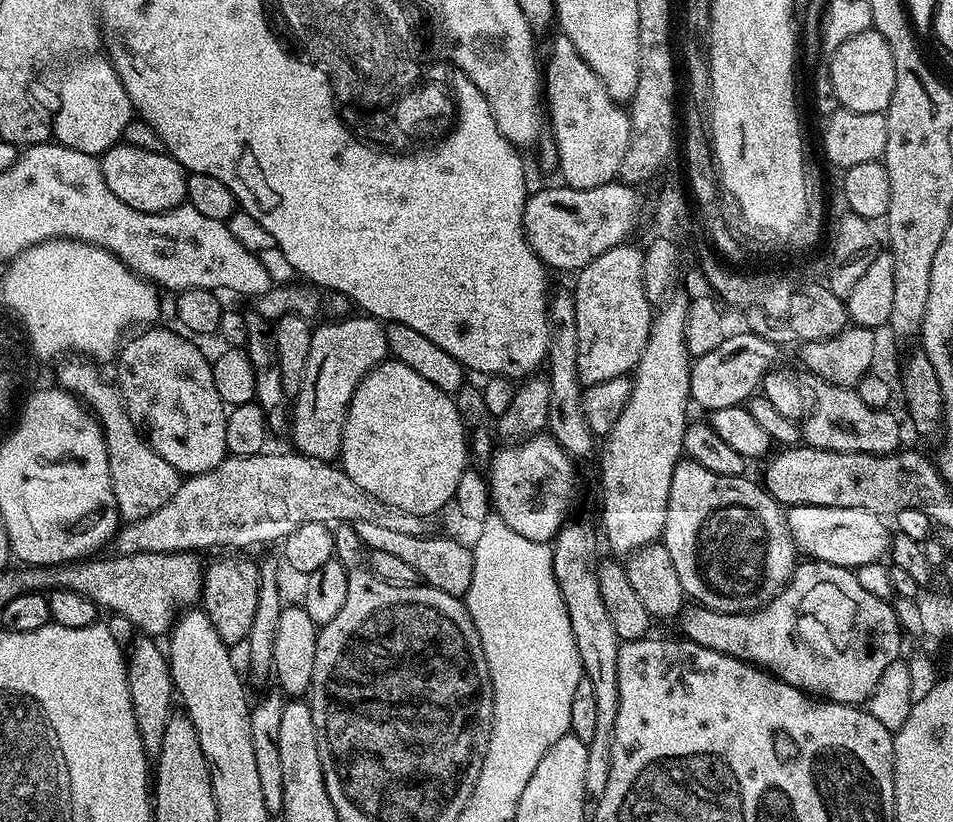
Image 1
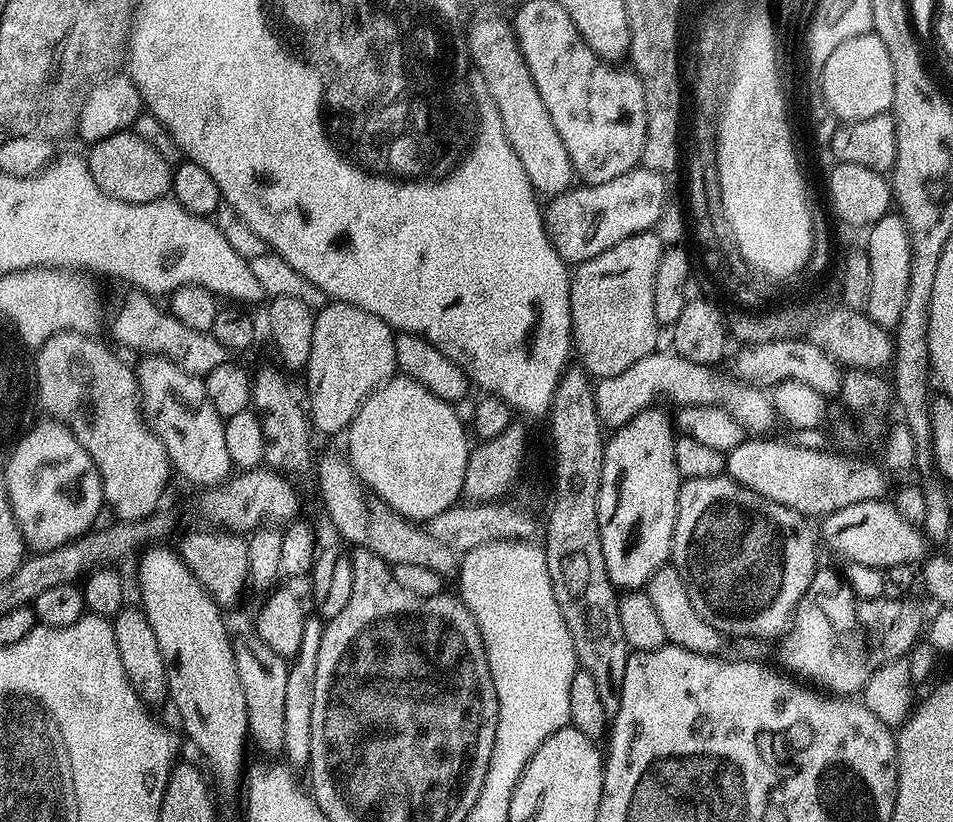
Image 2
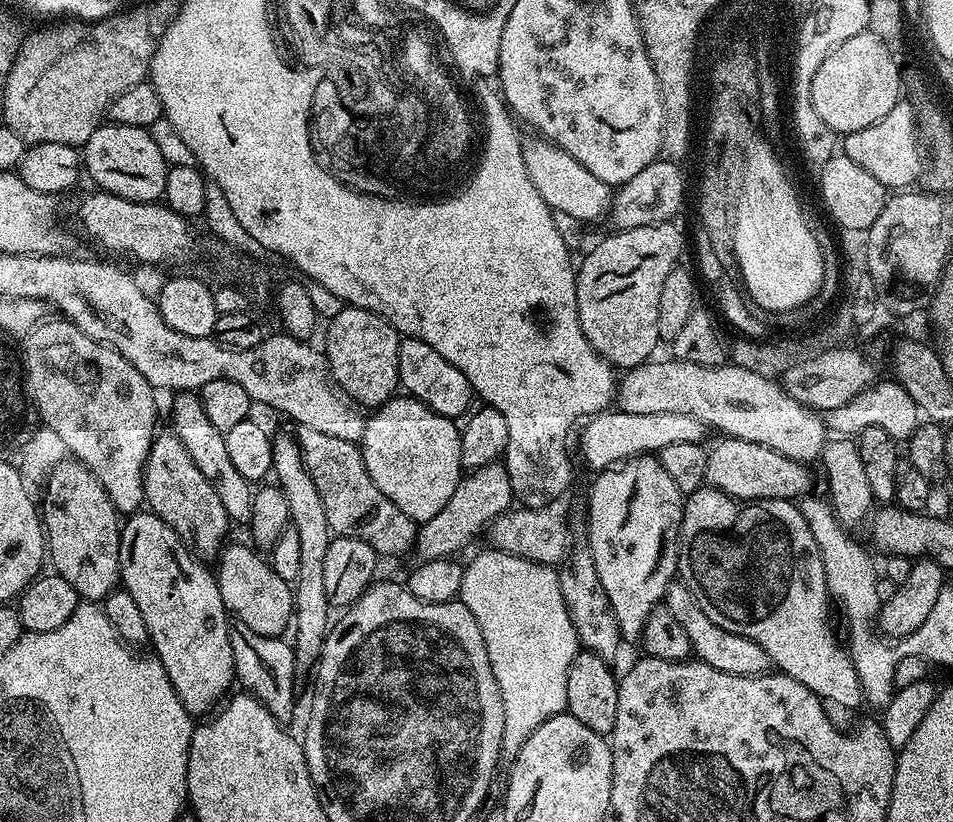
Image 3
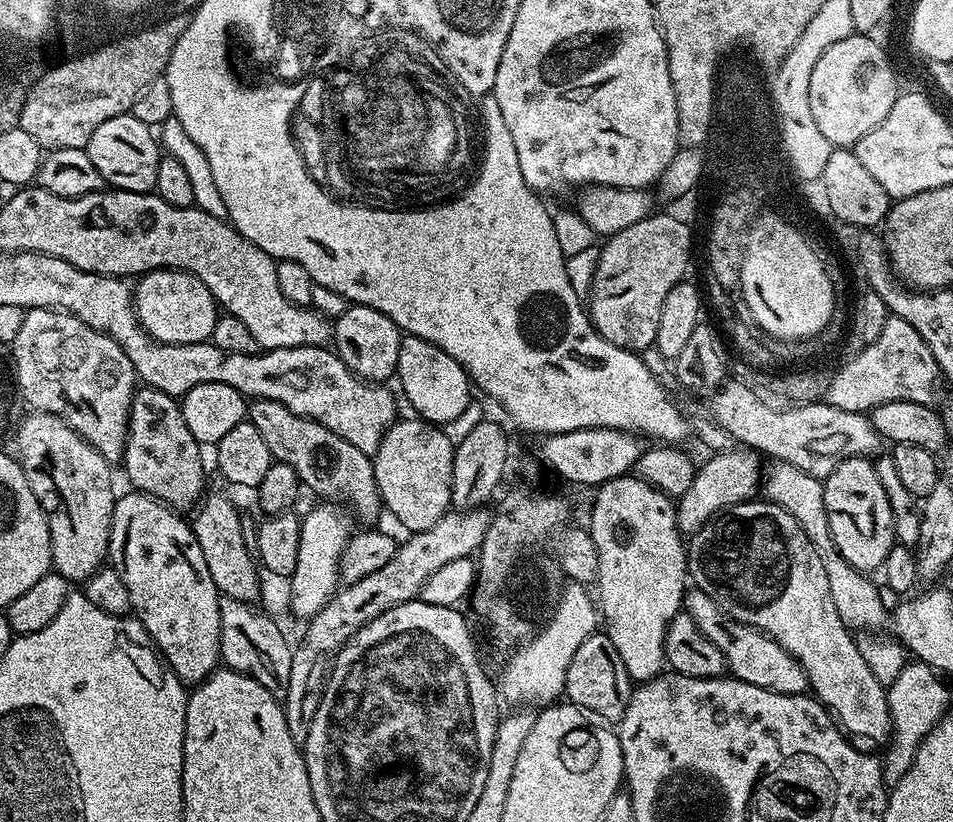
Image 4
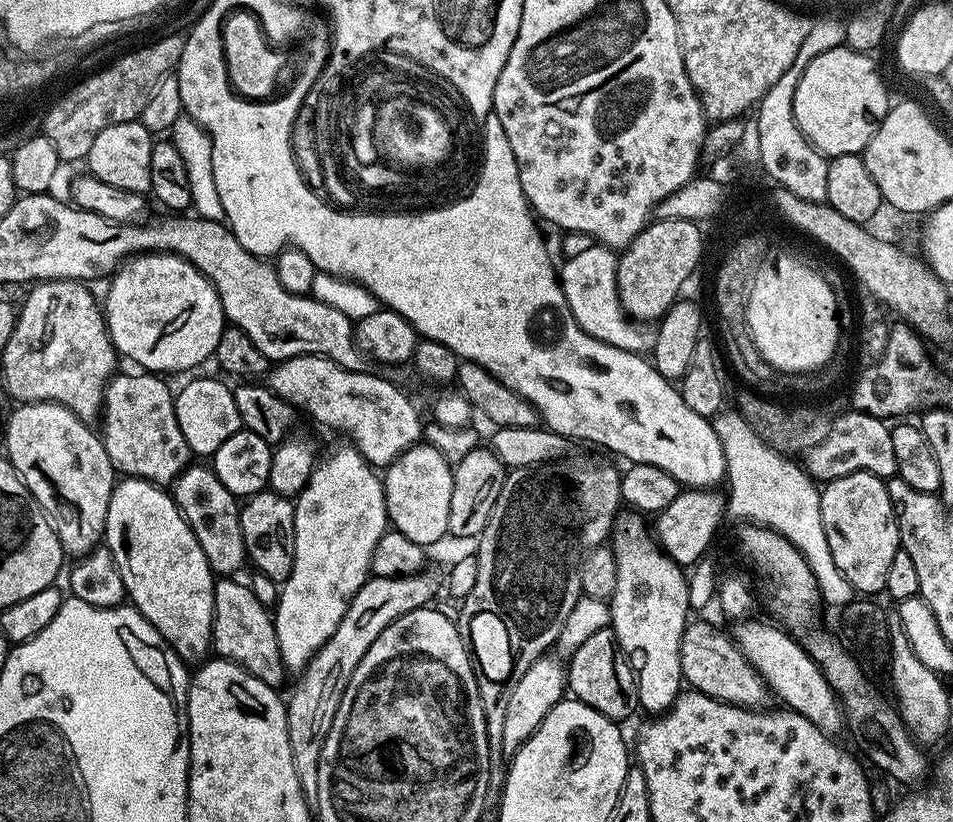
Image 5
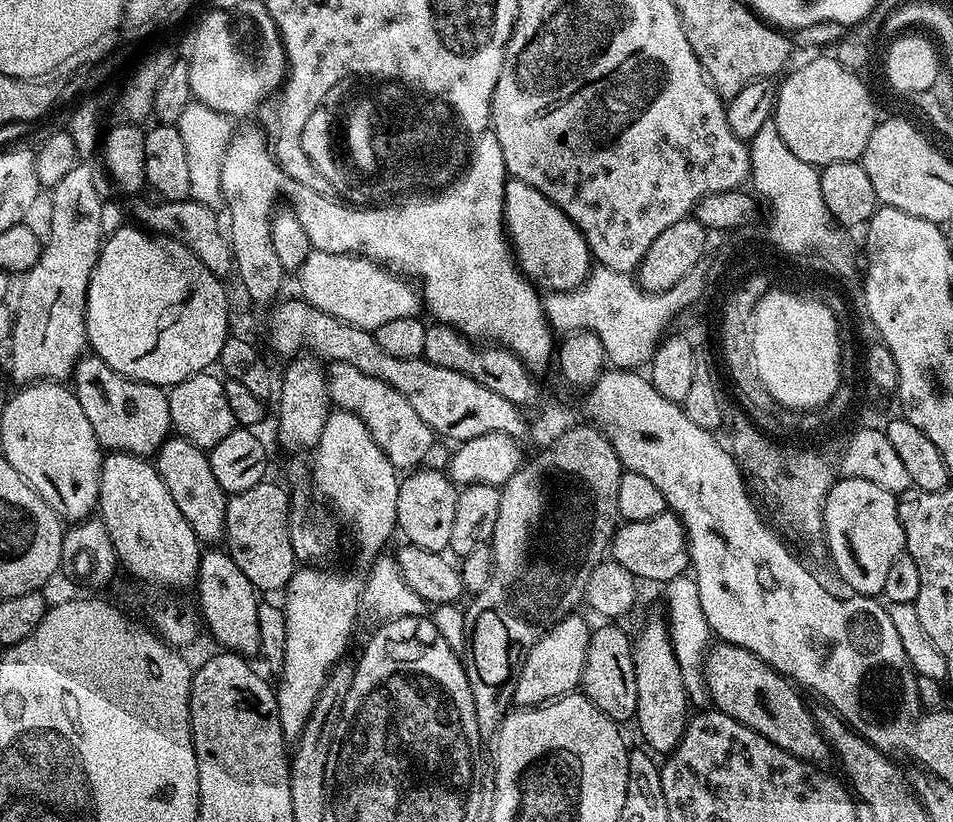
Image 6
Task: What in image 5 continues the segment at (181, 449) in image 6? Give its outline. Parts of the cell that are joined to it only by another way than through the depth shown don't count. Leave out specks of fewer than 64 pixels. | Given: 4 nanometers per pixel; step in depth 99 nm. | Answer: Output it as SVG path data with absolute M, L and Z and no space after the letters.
M192 462L182 475L176 477L170 488L185 522L194 530L202 554L206 554L213 573L220 578L228 578L240 567L245 567L246 557L242 542L242 522L240 521L241 501L218 478L211 466L204 462Z

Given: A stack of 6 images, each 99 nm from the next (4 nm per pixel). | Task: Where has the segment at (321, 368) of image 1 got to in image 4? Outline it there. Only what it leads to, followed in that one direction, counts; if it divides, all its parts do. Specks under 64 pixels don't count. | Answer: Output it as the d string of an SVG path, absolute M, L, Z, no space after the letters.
M353 304L334 320L334 351L354 375L369 382L388 382L396 375L398 348L402 339L400 327L386 314L365 304Z

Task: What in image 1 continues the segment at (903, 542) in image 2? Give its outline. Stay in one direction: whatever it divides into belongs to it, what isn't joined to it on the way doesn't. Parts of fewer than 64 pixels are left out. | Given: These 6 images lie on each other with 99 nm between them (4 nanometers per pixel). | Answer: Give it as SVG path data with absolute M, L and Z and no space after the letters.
M801 504L791 505L787 509L788 529L794 538L797 549L805 557L830 562L834 566L842 566L857 570L862 566L883 561L890 552L890 528L886 525L885 517L874 514L870 510L851 508L850 506L802 506Z

